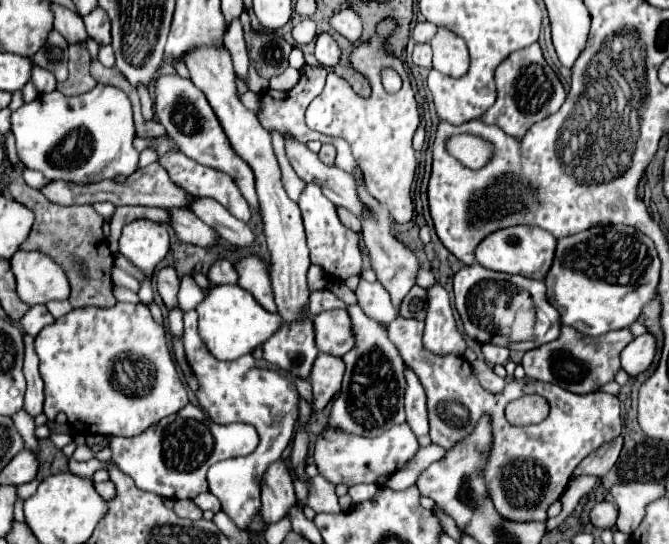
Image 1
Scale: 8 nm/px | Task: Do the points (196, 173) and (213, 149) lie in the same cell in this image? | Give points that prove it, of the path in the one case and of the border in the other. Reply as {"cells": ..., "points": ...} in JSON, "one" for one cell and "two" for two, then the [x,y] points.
{"cells":"two","points":[[173,146],[177,147],[185,156],[228,174],[235,181],[239,190],[241,190],[241,194],[247,199],[250,207]]}

